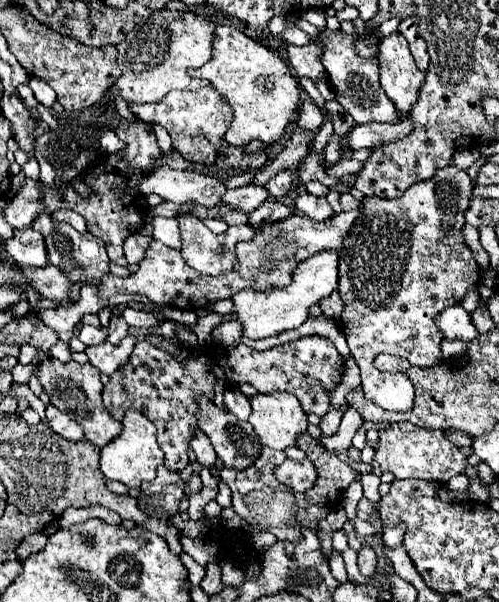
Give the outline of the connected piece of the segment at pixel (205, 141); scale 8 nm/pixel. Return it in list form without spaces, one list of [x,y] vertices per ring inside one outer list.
[[[205,86],[193,92],[175,90],[175,92],[169,92],[169,96],[165,96],[157,104],[131,104],[129,108],[139,120],[147,124],[165,126],[167,134],[171,136],[173,148],[183,158],[199,162],[199,164],[207,164],[207,166],[215,164],[215,152],[219,152],[219,148],[225,144],[221,136],[225,134],[225,128],[229,128],[231,112],[225,100],[221,100],[217,92],[213,92],[213,88]]]

